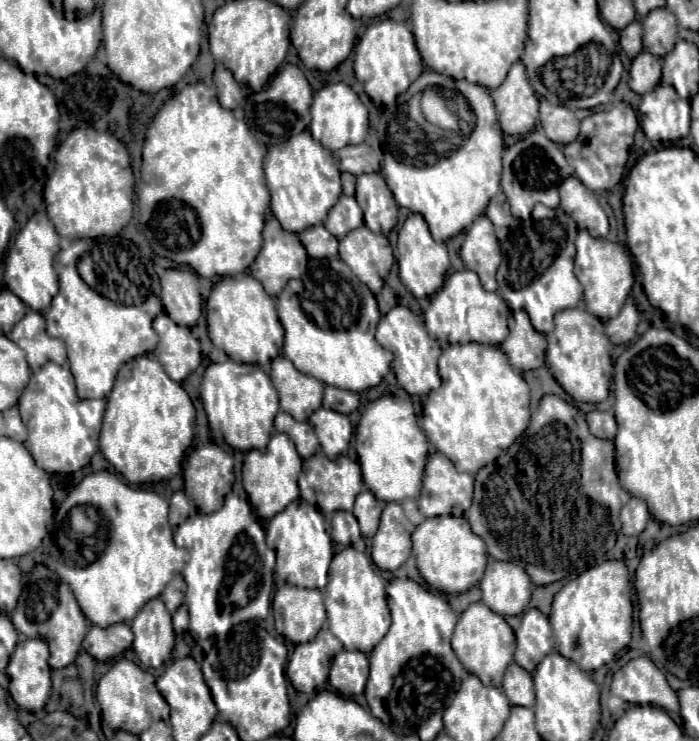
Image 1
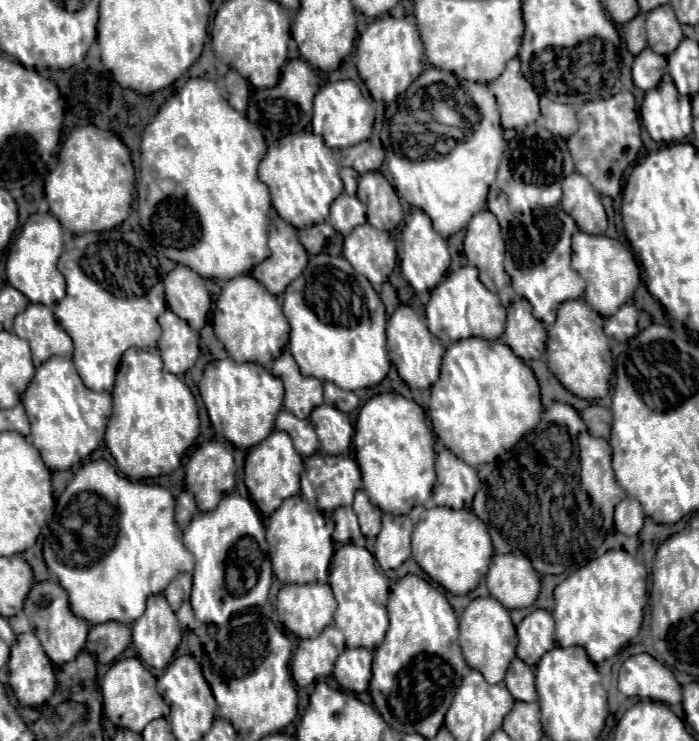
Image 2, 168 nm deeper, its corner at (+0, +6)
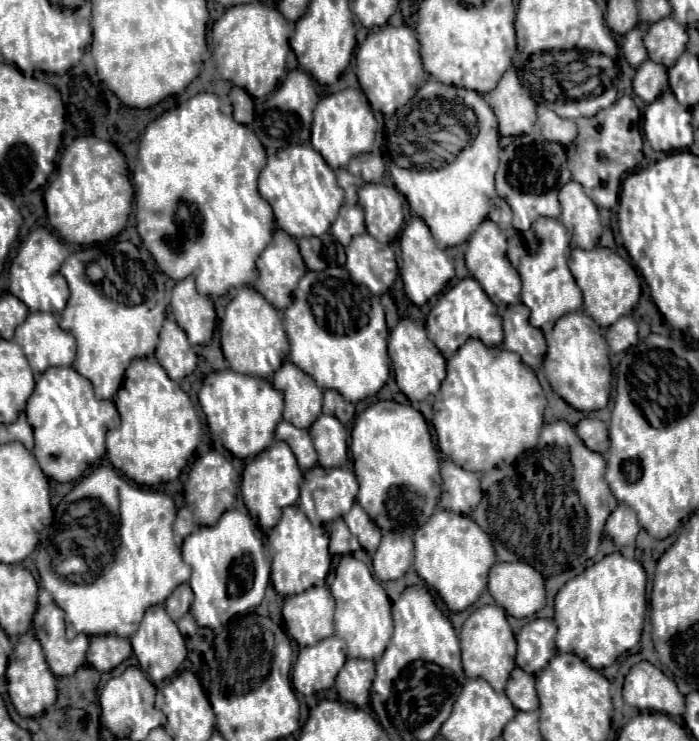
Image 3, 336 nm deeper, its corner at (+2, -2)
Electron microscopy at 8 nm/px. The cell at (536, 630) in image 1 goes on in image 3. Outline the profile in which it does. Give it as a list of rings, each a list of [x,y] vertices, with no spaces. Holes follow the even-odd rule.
[[[536,618],[528,622],[516,636],[518,642],[516,664],[530,674],[542,670],[556,652],[554,636],[556,636],[556,624],[552,620]]]

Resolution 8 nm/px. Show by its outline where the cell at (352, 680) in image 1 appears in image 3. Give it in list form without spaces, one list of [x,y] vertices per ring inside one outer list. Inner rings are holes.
[[[348,660],[338,672],[336,690],[344,702],[352,702],[358,708],[366,706],[370,700],[370,682],[374,680],[374,662],[372,660]]]

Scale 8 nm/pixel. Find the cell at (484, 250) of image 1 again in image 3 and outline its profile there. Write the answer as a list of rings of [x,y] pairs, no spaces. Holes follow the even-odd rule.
[[[484,220],[478,230],[468,238],[468,250],[466,250],[466,266],[470,274],[480,282],[484,292],[490,296],[495,305],[510,305],[520,296],[520,276],[510,266],[506,258],[506,238],[500,232],[500,228],[492,220]]]

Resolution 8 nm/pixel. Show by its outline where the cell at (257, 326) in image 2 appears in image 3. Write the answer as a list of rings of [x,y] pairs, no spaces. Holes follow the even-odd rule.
[[[242,286],[232,294],[220,320],[220,344],[230,368],[240,374],[270,378],[288,356],[288,338],[282,326],[280,312],[270,306],[254,288]]]

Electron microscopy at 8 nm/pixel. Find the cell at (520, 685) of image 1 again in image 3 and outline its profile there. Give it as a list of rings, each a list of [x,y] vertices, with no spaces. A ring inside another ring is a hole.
[[[514,668],[506,684],[506,696],[518,710],[538,710],[538,694],[534,688],[534,676],[522,668]]]

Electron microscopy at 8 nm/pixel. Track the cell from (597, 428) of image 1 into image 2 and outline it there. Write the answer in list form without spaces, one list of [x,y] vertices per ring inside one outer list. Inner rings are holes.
[[[588,406],[584,412],[582,412],[582,420],[586,422],[588,426],[588,432],[592,436],[600,436],[604,440],[610,438],[610,424],[612,424],[612,412],[608,408],[602,408],[602,406]]]

